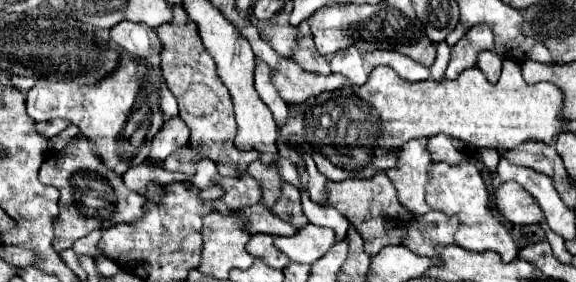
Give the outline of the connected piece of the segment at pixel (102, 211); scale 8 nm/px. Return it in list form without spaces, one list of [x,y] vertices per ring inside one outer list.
[[[78,141],[62,151],[58,163],[50,163],[50,157],[40,167],[40,181],[44,185],[54,185],[60,191],[60,213],[54,219],[54,239],[52,247],[60,253],[70,249],[80,237],[86,237],[92,229],[108,229],[116,223],[128,223],[144,213],[144,197],[130,191],[122,177],[110,171],[94,151],[90,151],[88,141]]]

